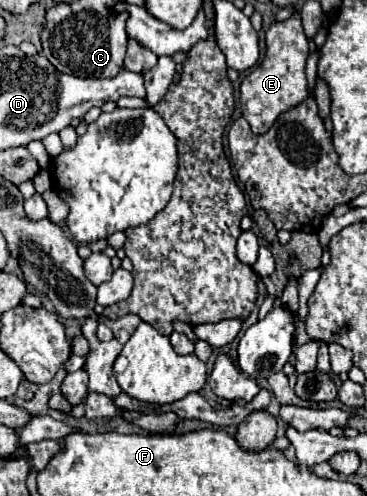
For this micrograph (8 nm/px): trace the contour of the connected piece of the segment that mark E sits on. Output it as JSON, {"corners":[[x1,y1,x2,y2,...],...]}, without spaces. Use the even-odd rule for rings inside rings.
{"corners":[[292,16,286,22,274,22,266,30,266,54,258,68,252,68,252,72,242,80,240,84,240,106,242,116,252,126,254,134,264,134,270,130,270,126,278,120,282,112,288,112,296,108,300,102,308,98,308,84,306,84,306,56,308,56,308,38,302,28,300,16],[250,104,256,104,258,108,252,110]]}

